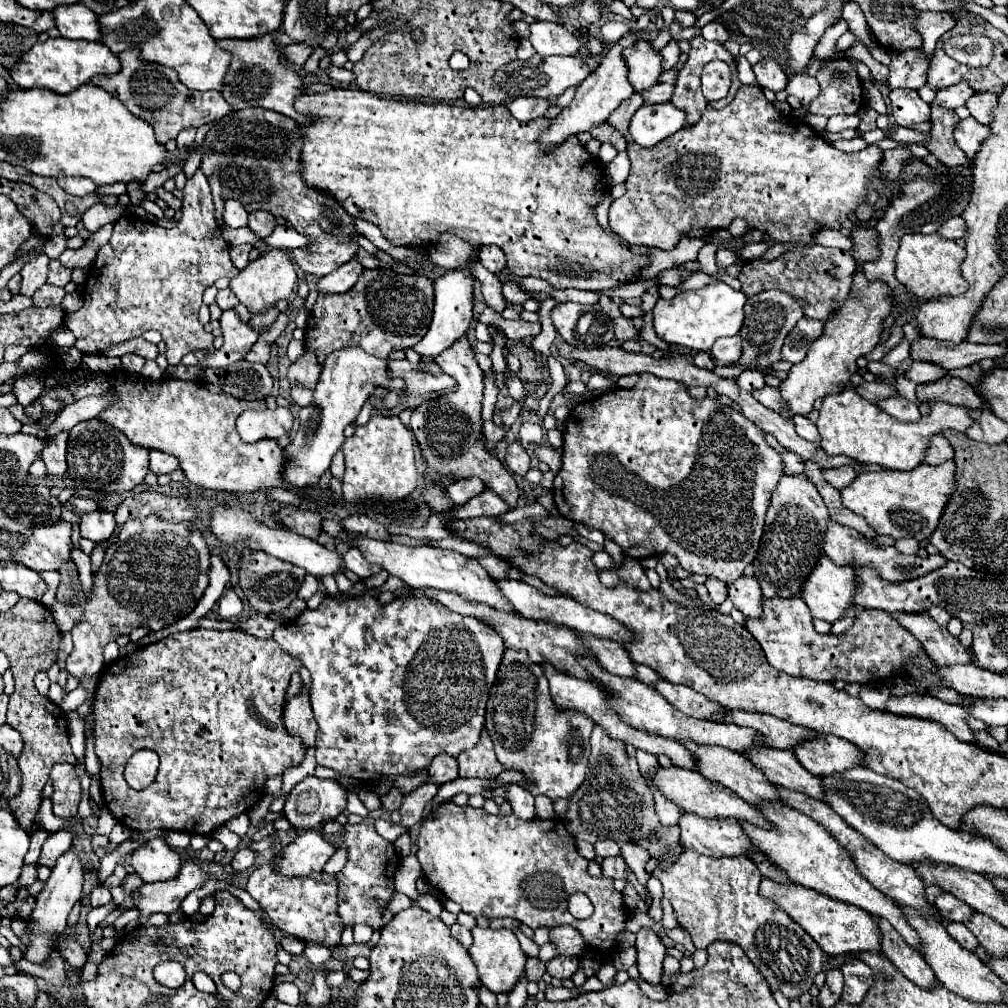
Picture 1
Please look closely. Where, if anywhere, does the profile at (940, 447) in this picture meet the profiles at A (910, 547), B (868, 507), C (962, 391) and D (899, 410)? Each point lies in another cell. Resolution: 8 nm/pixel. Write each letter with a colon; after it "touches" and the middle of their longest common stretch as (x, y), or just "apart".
A: apart
B: touches (938, 464)
C: apart
D: apart

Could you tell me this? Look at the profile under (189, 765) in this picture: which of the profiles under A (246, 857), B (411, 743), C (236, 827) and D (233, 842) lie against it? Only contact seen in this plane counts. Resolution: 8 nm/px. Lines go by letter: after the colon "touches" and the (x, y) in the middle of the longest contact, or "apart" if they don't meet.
A: apart
B: touches (287, 651)
C: touches (235, 816)
D: touches (216, 829)

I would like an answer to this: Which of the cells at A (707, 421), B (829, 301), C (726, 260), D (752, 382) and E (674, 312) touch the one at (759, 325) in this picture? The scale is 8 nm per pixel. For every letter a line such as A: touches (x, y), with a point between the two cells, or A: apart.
A: apart
B: touches (783, 292)
C: apart
D: touches (756, 370)
E: touches (743, 315)

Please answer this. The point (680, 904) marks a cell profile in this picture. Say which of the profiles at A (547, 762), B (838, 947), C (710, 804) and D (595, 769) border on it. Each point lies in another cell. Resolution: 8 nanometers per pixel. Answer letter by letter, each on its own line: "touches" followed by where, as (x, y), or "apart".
A: apart
B: touches (790, 918)
C: apart
D: touches (666, 868)

